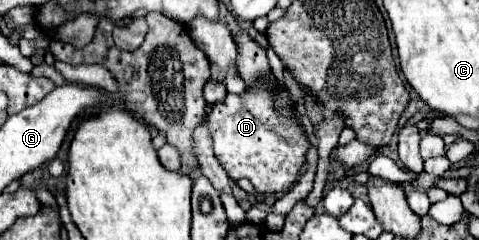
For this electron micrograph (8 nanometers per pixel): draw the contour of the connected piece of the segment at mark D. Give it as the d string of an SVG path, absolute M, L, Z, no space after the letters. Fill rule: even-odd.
M276 81L256 83L252 89L246 89L244 95L228 93L224 103L212 107L206 123L212 135L214 155L234 181L248 179L258 193L288 191L298 181L304 153L308 151L308 139L292 115L290 97L280 91ZM274 89L278 89L280 103L286 109L284 115L276 115L274 111Z

